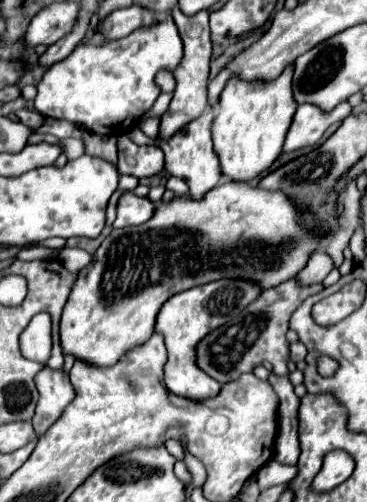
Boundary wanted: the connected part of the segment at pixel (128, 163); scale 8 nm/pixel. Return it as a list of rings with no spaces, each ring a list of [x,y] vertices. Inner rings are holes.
[[[118,137],[118,171],[138,179],[152,177],[164,169],[164,153],[154,145],[136,145],[130,137]]]

